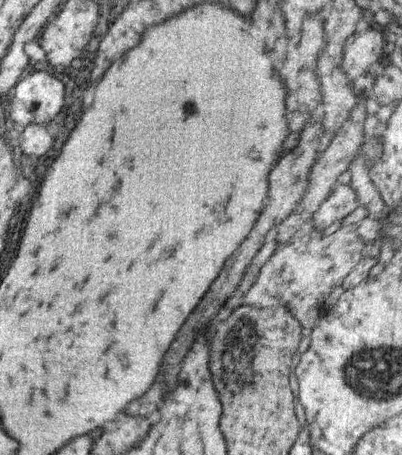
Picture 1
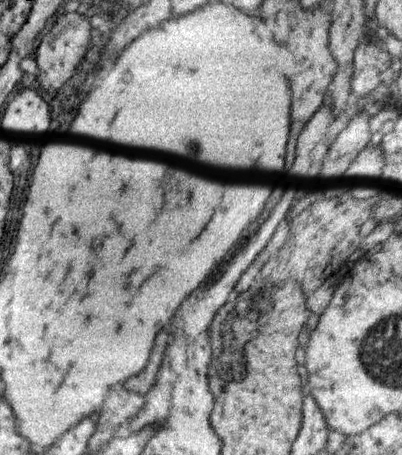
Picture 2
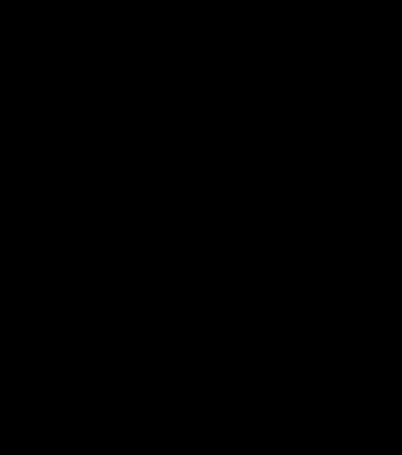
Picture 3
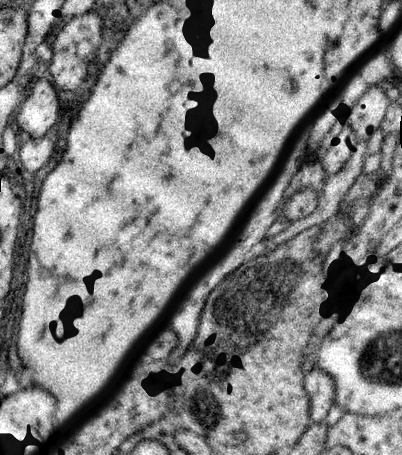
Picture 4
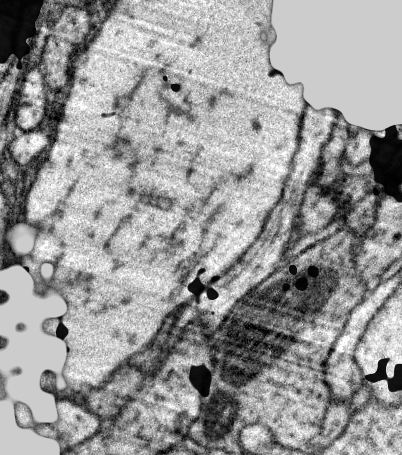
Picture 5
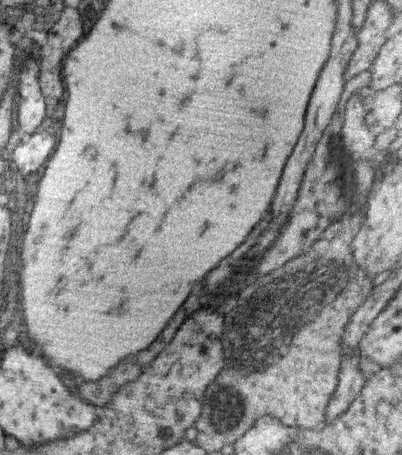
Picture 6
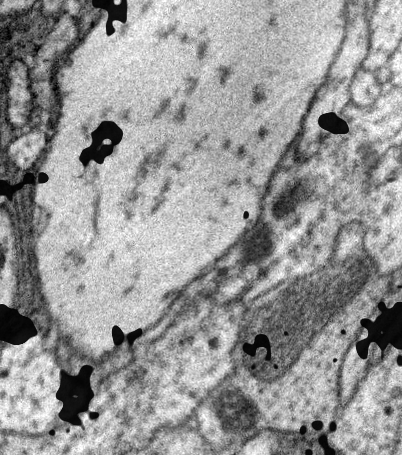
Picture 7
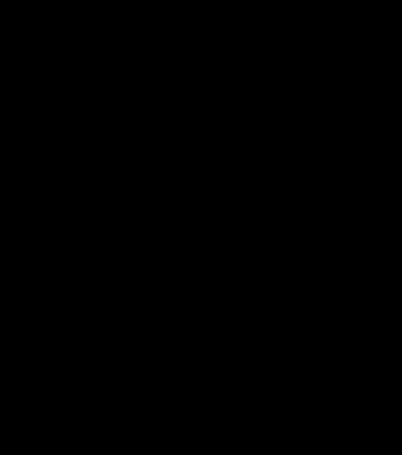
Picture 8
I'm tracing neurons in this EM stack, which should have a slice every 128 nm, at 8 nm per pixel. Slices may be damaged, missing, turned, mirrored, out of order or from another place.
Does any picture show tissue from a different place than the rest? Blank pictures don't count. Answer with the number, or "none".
none

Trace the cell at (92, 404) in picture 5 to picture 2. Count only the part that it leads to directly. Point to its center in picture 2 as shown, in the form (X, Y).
(122, 405)

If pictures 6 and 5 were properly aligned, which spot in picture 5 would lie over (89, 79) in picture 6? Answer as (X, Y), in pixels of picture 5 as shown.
(90, 79)

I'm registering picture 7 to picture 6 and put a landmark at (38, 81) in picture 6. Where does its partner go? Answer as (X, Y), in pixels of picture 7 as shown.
(35, 82)

